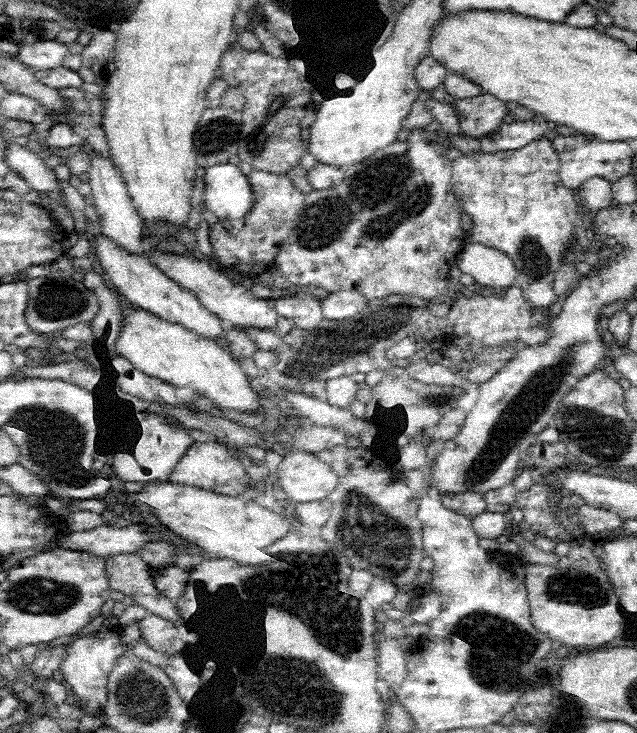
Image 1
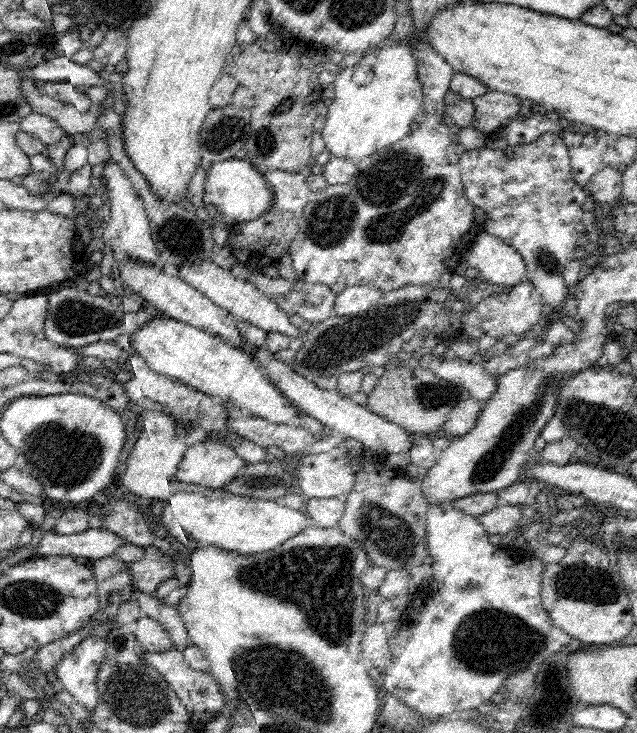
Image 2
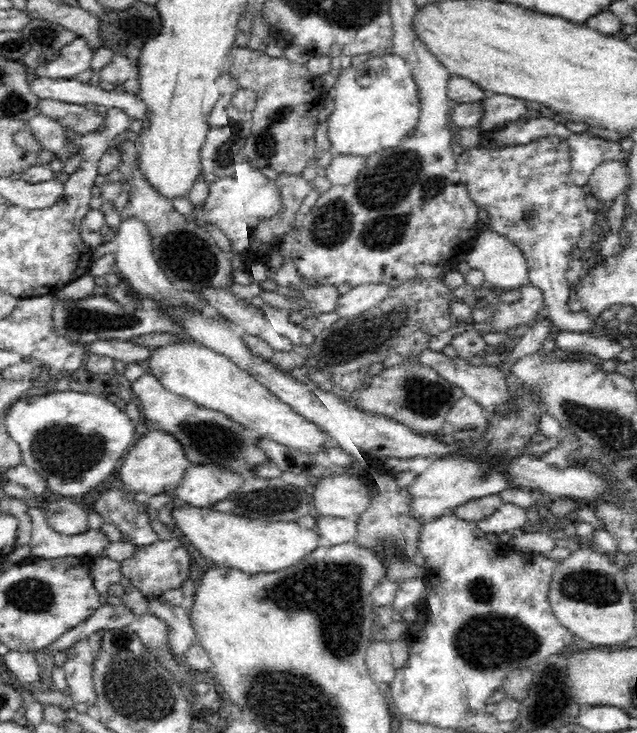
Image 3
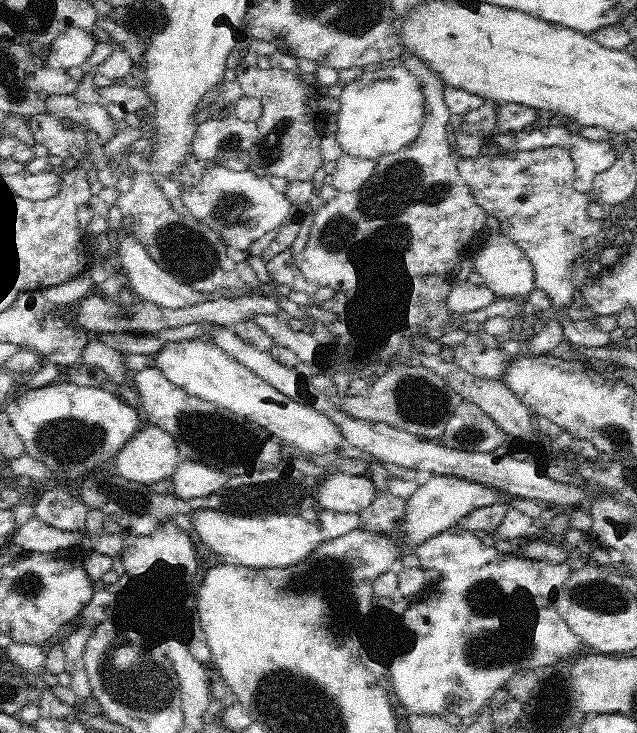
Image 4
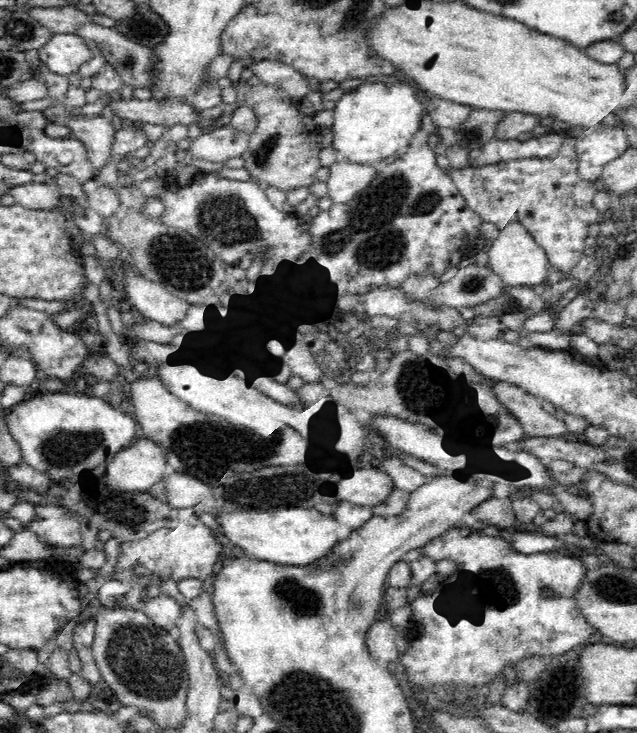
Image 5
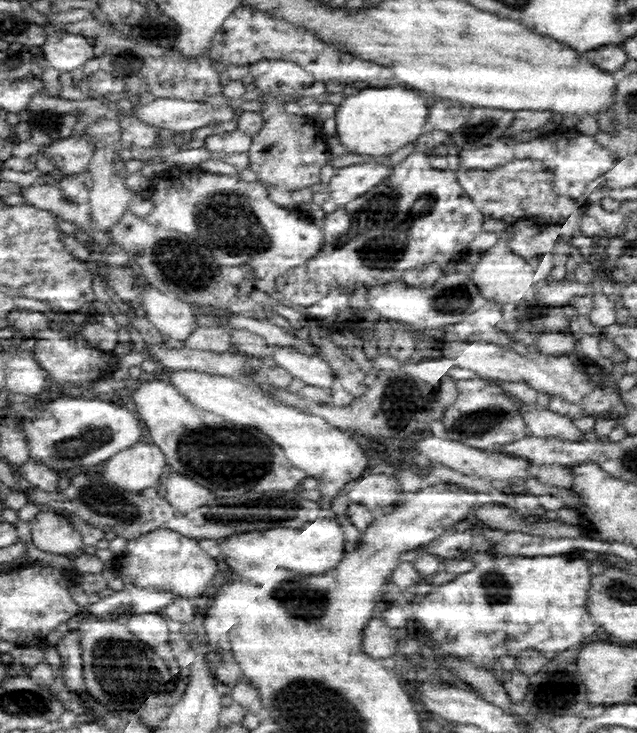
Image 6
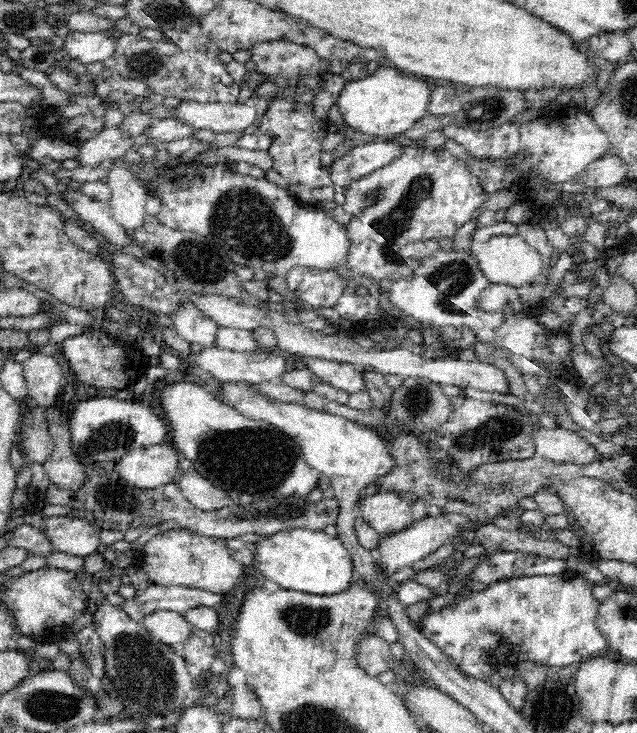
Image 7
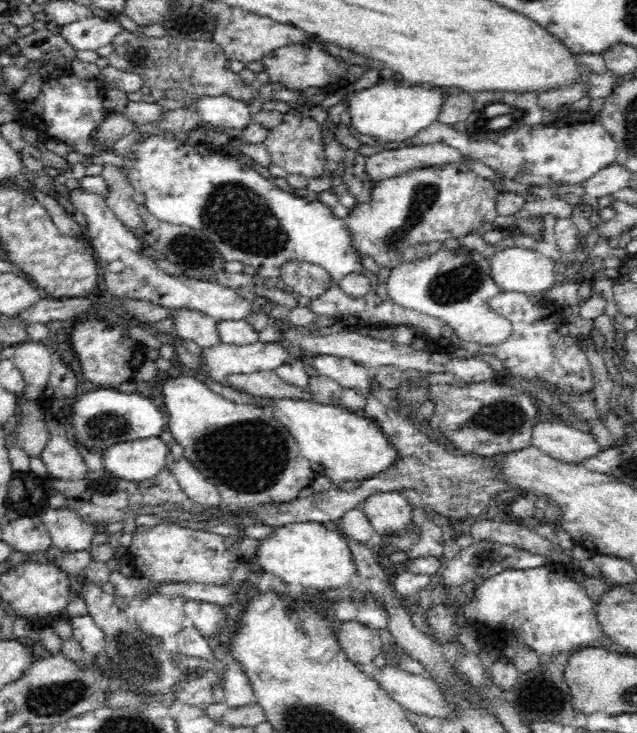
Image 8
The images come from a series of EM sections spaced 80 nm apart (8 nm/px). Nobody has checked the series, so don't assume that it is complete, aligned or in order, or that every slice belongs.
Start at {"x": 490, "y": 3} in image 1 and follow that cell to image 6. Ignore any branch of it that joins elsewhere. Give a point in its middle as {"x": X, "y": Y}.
{"x": 586, "y": 0}

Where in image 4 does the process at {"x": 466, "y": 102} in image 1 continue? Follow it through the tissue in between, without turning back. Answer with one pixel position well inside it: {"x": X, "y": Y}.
{"x": 511, "y": 118}

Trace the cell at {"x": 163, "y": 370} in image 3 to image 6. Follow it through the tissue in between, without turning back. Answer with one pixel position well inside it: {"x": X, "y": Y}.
{"x": 315, "y": 447}

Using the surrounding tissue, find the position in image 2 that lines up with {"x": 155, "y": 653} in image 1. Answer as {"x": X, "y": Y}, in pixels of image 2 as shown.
{"x": 147, "y": 656}

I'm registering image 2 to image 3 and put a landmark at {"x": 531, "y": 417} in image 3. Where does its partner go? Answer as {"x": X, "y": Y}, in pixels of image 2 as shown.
{"x": 531, "y": 416}

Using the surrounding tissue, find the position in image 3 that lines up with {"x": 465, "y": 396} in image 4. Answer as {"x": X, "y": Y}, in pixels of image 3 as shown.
{"x": 462, "y": 388}

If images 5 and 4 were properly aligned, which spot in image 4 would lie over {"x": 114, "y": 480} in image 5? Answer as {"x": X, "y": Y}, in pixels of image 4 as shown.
{"x": 123, "y": 471}

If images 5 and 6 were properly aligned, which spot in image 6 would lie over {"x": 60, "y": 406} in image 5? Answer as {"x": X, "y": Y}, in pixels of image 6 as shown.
{"x": 61, "y": 406}

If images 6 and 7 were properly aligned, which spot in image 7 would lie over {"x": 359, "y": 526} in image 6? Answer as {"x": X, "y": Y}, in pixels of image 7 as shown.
{"x": 360, "y": 543}

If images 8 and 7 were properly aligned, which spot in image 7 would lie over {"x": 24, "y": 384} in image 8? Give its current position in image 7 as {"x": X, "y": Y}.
{"x": 33, "y": 392}

